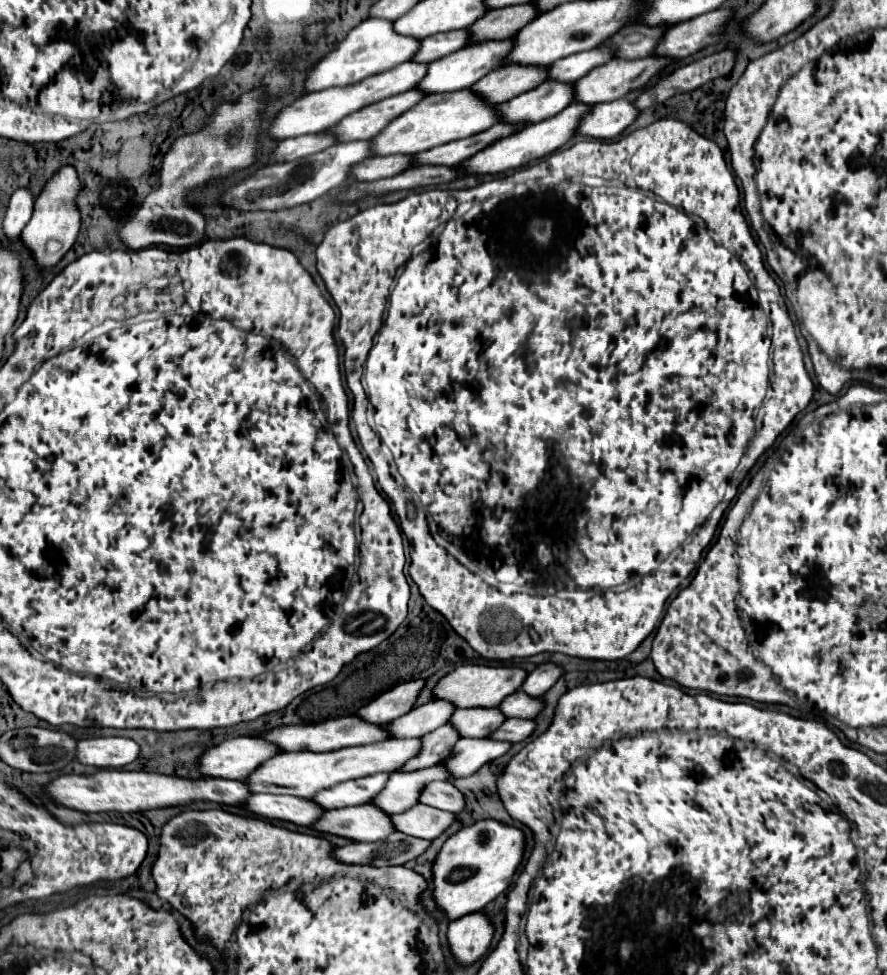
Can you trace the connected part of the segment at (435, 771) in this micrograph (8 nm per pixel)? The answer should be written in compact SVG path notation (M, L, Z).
M436 764L432 768L416 770L414 774L390 774L384 790L372 800L372 804L388 816L400 814L416 804L416 794L420 794L420 786L432 780L448 780L444 774L444 766Z

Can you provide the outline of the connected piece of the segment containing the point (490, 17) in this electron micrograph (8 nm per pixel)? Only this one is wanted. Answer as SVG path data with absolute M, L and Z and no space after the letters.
M534 4L528 6L508 6L504 10L490 10L478 18L470 30L470 44L490 42L490 40L508 40L516 36L528 22L538 16Z

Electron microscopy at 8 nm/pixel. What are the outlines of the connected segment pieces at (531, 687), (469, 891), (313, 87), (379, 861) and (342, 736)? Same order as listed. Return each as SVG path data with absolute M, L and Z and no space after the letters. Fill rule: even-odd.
M540 664L540 666L536 666L536 670L532 670L528 674L528 678L522 682L520 690L526 692L532 698L538 698L546 690L550 690L560 676L562 676L560 666L556 666L556 664Z
M476 822L458 830L444 842L432 862L432 898L448 920L462 918L472 912L480 912L488 902L502 894L514 870L524 856L524 834L512 826L500 826L500 822Z
M364 20L356 28L348 32L348 36L334 48L330 50L324 58L318 60L316 66L306 70L306 80L304 80L304 94L334 88L334 86L350 86L356 84L368 76L382 74L402 62L406 62L412 56L412 50L416 50L420 42L412 38L404 38L392 30L392 22L384 20Z
M392 832L388 838L378 842L352 842L338 846L332 852L332 858L342 864L368 864L376 868L398 866L418 858L428 846L430 842L424 842L420 838L408 838L404 834Z
M344 716L336 720L326 720L320 724L296 724L296 726L276 726L268 732L258 734L262 740L274 744L282 752L296 752L296 750L310 750L310 752L332 752L340 750L344 746L358 746L358 744L372 744L386 740L388 734L384 734L382 726L372 726L356 716Z

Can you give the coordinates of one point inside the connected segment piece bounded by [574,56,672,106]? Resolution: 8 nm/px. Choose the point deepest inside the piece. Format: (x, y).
(613, 80)

